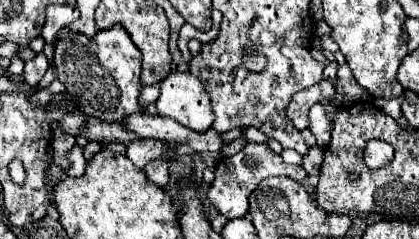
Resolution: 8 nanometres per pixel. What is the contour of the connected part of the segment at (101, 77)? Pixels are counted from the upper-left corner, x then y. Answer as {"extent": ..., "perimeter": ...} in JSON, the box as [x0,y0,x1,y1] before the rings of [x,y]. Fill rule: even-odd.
{"extent":[53,24,141,122],"perimeter":[[[121,24],[99,30],[91,38],[65,28],[53,48],[57,78],[87,116],[95,116],[105,122],[121,122],[125,116],[141,110],[137,104],[141,92],[141,52]]]}

